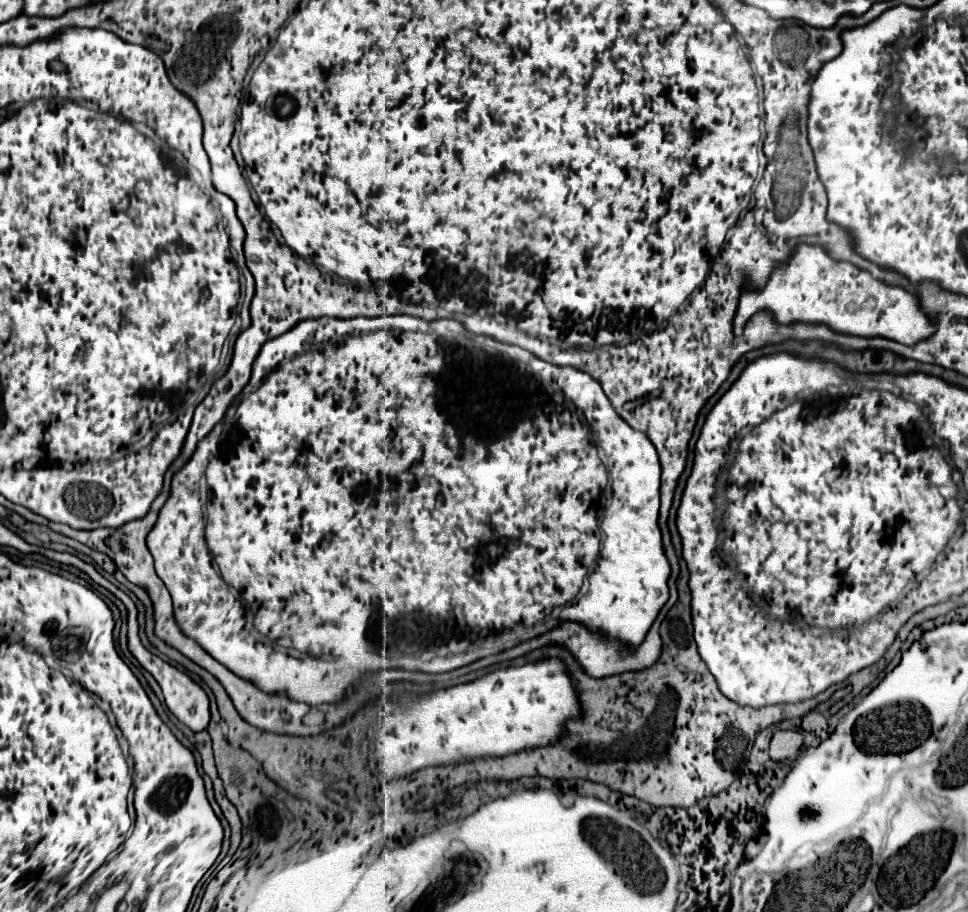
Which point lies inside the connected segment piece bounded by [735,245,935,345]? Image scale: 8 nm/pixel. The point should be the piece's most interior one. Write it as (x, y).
(812, 287)

